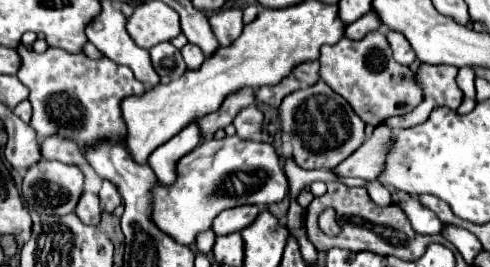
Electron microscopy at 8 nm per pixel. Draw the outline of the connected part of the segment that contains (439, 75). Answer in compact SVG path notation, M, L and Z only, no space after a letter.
M423 64L417 70L417 82L423 86L423 102L415 108L415 112L409 112L405 116L393 116L385 124L393 130L397 128L409 128L413 124L421 124L427 120L431 110L439 106L447 106L451 110L457 110L463 102L463 92L455 84L457 68L455 66L431 66Z

